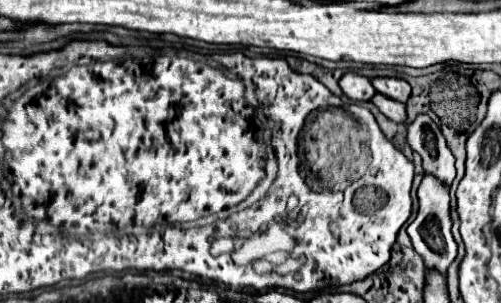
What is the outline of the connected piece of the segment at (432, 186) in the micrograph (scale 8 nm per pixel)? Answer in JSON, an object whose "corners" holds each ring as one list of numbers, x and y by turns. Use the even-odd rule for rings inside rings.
{"corners":[[425,175,419,191,419,213,415,217,415,221,407,227,407,233,411,237,413,249,423,257,425,267,431,271,441,271,441,275,447,275,449,265,455,261,457,257,457,243,451,235,451,217,449,217,449,189,439,183,439,179,435,179,433,175]]}

